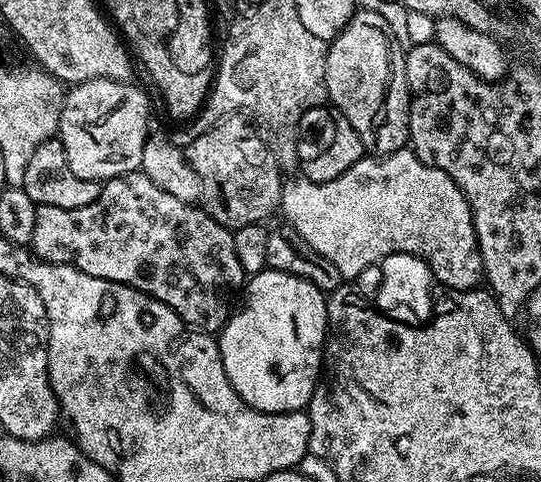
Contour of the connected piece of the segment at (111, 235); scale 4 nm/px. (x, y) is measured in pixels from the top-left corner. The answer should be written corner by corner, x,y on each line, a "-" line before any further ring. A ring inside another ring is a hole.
140,169
114,179
104,180
101,183
99,197
95,201
91,201
91,205
83,205
83,209
55,209
55,205
38,207
35,213
35,233
31,251
42,263
66,263
91,277
103,277
103,281
122,283
137,291
142,291
145,295
150,295
153,299
163,301
163,305
170,307
186,325
193,327
196,331
210,333
222,331
235,310
235,300
238,298
239,292
247,282
245,270
239,265
239,257
235,257
233,231
212,219
208,211
200,206
179,201
179,197
171,197
171,193
163,193
163,189
159,189
159,185
155,185
155,181
151,181
151,177
147,177

